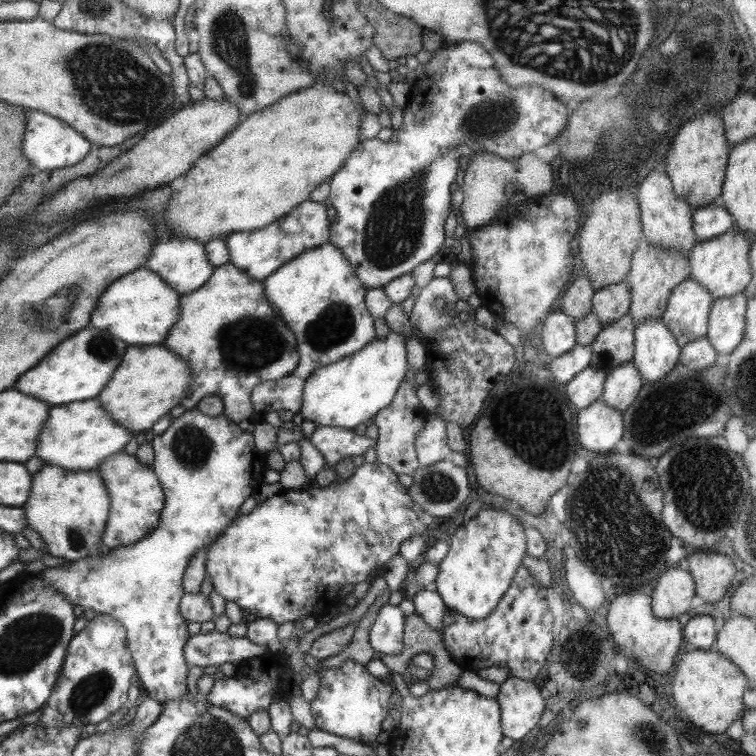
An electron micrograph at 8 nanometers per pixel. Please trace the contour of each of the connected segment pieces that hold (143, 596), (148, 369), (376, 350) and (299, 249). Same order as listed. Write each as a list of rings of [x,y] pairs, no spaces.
[[[196,407],[186,410],[180,416],[173,418],[171,424],[169,424],[169,427],[165,431],[159,434],[159,436],[153,437],[150,445],[154,452],[154,461],[151,467],[157,474],[158,480],[161,482],[163,496],[165,496],[162,516],[159,518],[159,526],[155,527],[155,530],[151,531],[151,534],[145,535],[145,537],[137,543],[108,549],[107,554],[103,554],[103,556],[93,555],[76,561],[67,561],[67,563],[64,563],[62,566],[57,566],[56,568],[47,567],[47,569],[39,572],[37,575],[39,576],[39,580],[43,580],[43,584],[47,584],[49,588],[57,588],[55,592],[61,592],[63,596],[67,596],[67,600],[69,600],[71,604],[81,606],[83,609],[92,609],[95,614],[107,614],[114,623],[118,622],[119,625],[122,625],[122,628],[126,632],[126,644],[134,662],[135,674],[138,680],[141,681],[141,687],[147,692],[148,698],[155,700],[162,706],[169,700],[181,700],[182,696],[185,696],[187,692],[185,678],[188,668],[186,668],[185,647],[187,640],[190,639],[190,635],[186,630],[187,622],[179,609],[179,603],[181,602],[182,596],[185,594],[182,586],[185,566],[187,566],[189,558],[191,558],[199,548],[203,548],[205,544],[210,544],[217,538],[217,535],[237,517],[239,506],[253,494],[253,490],[259,487],[262,473],[267,469],[267,465],[266,453],[259,452],[256,449],[252,433],[246,433],[241,430],[241,428],[238,428],[237,423],[230,421],[223,413],[217,414],[217,416],[207,416],[205,413],[199,412]]]
[[[163,343],[130,345],[113,378],[95,399],[119,426],[137,434],[151,429],[171,408],[179,405],[190,390],[191,382],[194,382],[194,376],[190,366],[178,353],[165,348]]]
[[[389,331],[383,338],[371,340],[361,351],[319,367],[306,380],[299,416],[316,426],[360,430],[363,422],[390,406],[405,373],[413,371],[419,363],[413,365],[408,361],[405,341],[407,337]]]
[[[307,199],[288,215],[267,224],[266,227],[226,235],[225,246],[229,250],[229,262],[245,272],[252,280],[263,281],[267,276],[274,275],[283,263],[297,258],[303,251],[330,242],[330,226],[326,207]]]

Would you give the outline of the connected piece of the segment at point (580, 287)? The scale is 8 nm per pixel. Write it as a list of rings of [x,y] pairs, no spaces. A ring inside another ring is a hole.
[[[582,272],[579,273],[571,286],[564,290],[560,311],[573,317],[575,321],[587,316],[591,312],[594,292],[590,279]]]

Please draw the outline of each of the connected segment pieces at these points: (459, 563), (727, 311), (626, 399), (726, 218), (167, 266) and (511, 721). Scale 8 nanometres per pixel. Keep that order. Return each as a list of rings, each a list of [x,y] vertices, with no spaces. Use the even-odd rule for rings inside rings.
[[[481,508],[471,518],[465,518],[453,532],[449,533],[450,548],[445,558],[438,564],[438,571],[431,586],[442,598],[447,610],[453,610],[468,620],[484,620],[498,606],[499,599],[505,594],[507,587],[513,582],[521,559],[525,555],[527,538],[521,532],[520,522],[501,508]]]
[[[743,294],[714,299],[706,338],[717,355],[729,354],[745,338],[746,297]]]
[[[631,360],[619,364],[619,367],[607,374],[601,401],[622,413],[637,398],[644,383],[642,376],[639,376],[639,370]]]
[[[711,202],[693,210],[693,229],[697,242],[725,234],[731,227],[730,214],[721,202]]]
[[[173,237],[167,242],[158,242],[151,251],[145,267],[151,272],[155,272],[180,296],[198,291],[214,272],[214,265],[206,256],[206,246],[201,242],[189,240],[189,238]]]
[[[513,676],[507,677],[499,685],[495,700],[501,706],[503,732],[513,740],[521,740],[539,722],[545,706],[533,682],[525,682]]]

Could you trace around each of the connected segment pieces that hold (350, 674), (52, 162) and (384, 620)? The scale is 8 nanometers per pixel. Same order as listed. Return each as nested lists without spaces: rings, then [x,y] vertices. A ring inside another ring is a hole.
[[[347,661],[338,668],[329,668],[319,673],[318,692],[310,702],[310,711],[317,729],[341,738],[369,744],[381,732],[381,720],[387,716],[389,696],[393,688],[379,682],[357,662]]]
[[[27,110],[27,136],[23,138],[23,154],[31,160],[31,168],[37,170],[53,170],[53,168],[65,168],[80,162],[90,151],[91,143],[86,140],[82,133],[78,133],[66,122],[58,117],[49,116],[44,112]]]
[[[389,603],[380,604],[376,620],[369,630],[368,640],[371,649],[380,653],[381,657],[394,656],[403,649],[403,614],[398,606]]]

